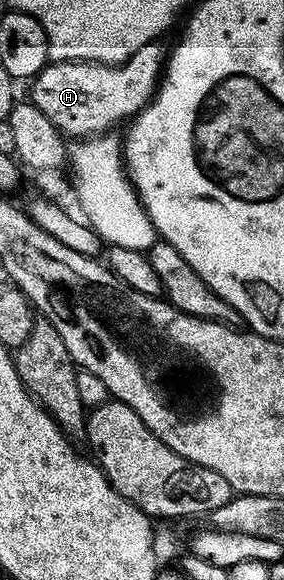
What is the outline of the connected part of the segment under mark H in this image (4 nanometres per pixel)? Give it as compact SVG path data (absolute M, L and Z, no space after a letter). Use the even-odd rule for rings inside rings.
M156 41L141 45L141 49L133 53L133 57L129 57L124 63L118 65L90 63L80 59L60 63L48 62L30 84L32 87L29 102L37 109L41 109L41 113L45 113L45 117L49 117L49 121L53 121L55 128L64 136L72 135L72 140L82 141L88 137L102 136L115 129L111 127L117 126L121 119L138 115L155 98L164 77L165 64L169 56L168 48L163 48L161 44L162 42Z

